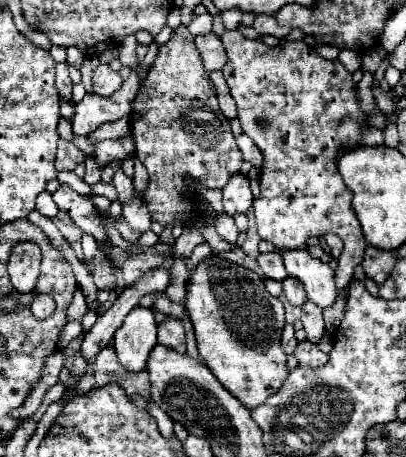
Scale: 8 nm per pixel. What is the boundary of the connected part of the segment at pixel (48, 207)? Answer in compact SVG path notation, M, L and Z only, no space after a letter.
M41 193L39 197L37 197L37 205L35 205L35 209L41 213L41 215L57 215L57 205L53 203L53 197L51 197L51 193Z

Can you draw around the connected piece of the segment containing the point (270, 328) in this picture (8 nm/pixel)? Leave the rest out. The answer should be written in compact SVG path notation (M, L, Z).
M217 255L201 261L191 273L191 279L187 285L185 307L195 327L201 361L213 371L213 375L221 381L221 385L231 395L241 399L241 403L247 409L255 409L261 403L265 403L267 397L279 391L279 387L289 375L285 367L287 355L281 349L281 331L285 325L285 311L283 311L283 303L277 297L267 293L263 279L259 279L255 271L239 267Z

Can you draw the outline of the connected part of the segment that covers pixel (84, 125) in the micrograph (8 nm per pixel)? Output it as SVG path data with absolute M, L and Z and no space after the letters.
M131 73L129 79L123 83L123 87L111 97L99 97L95 93L87 93L83 101L75 105L73 133L89 135L103 123L117 121L125 115L131 115L131 105L137 89L139 89L139 77Z

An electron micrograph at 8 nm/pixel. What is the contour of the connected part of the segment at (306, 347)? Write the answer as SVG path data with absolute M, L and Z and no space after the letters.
M311 341L299 343L293 355L295 355L295 359L299 361L301 367L321 367L321 365L325 365L329 361L329 355L319 351L319 347L313 345Z

